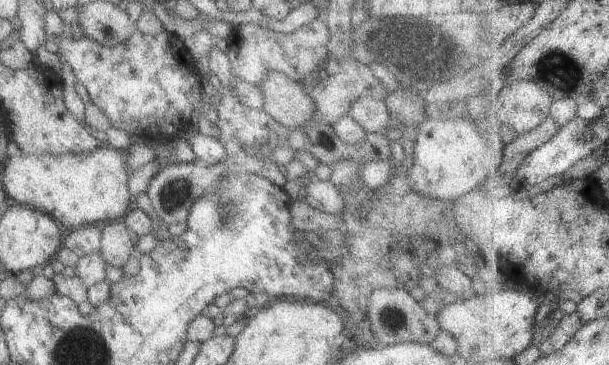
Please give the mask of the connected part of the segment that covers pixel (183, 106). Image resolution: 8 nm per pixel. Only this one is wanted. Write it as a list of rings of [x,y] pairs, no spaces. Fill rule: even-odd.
[[[134,31],[123,43],[106,48],[86,38],[65,38],[60,34],[53,38],[57,46],[57,56],[62,63],[72,69],[76,82],[87,90],[89,101],[93,102],[108,118],[115,129],[128,131],[139,138],[156,140],[167,145],[180,137],[190,125],[196,113],[202,113],[204,103],[200,97],[202,76],[197,69],[196,61],[189,55],[183,42],[167,31],[158,34],[142,34]]]

